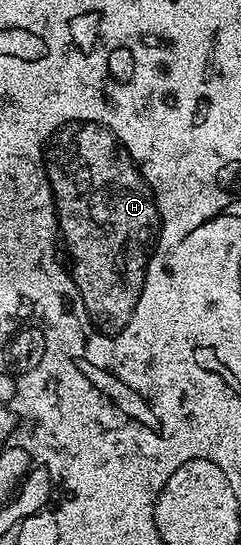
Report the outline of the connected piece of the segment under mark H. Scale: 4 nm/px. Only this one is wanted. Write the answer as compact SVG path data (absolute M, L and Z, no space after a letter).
M85 117L83 121L58 121L46 137L42 137L42 149L38 149L38 161L42 161L42 177L46 177L46 197L50 197L50 213L54 213L54 261L58 261L58 269L66 273L66 281L74 285L74 293L78 293L78 301L82 301L82 313L88 314L88 323L92 323L94 337L102 337L102 341L118 341L130 325L134 325L134 317L138 317L138 305L142 305L142 297L146 297L146 281L150 281L150 265L154 265L154 257L158 257L158 249L162 249L162 233L166 233L166 213L162 213L162 201L158 201L158 189L150 185L150 177L146 177L146 165L134 157L134 149L122 141L122 133L114 129L114 125L106 125L106 121L98 121L98 117Z

